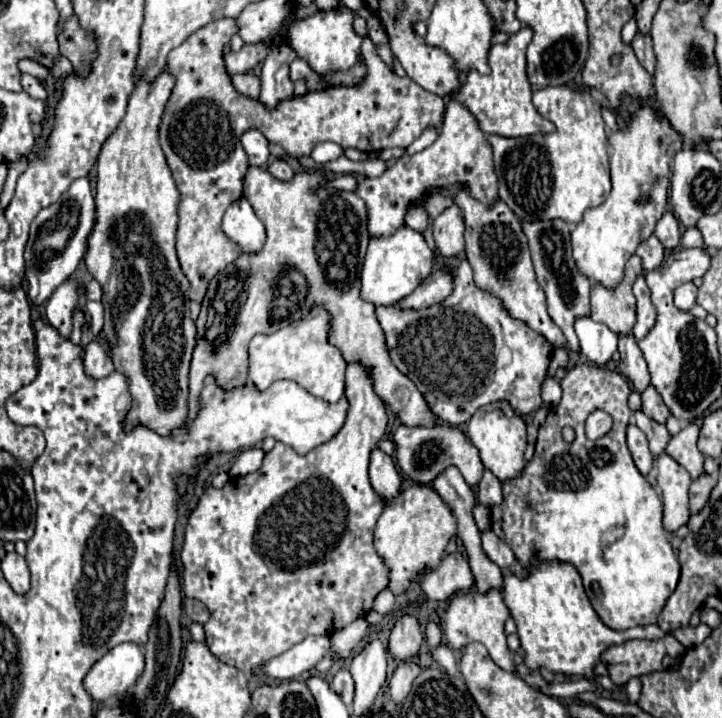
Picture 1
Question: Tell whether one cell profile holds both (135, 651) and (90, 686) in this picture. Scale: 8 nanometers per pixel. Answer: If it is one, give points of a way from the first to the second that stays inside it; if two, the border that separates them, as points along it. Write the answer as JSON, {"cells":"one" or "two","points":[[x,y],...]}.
{"cells":"one","points":[[104,665]]}

